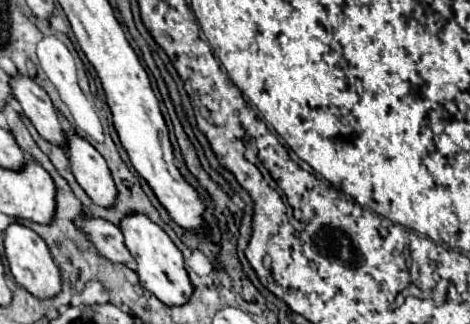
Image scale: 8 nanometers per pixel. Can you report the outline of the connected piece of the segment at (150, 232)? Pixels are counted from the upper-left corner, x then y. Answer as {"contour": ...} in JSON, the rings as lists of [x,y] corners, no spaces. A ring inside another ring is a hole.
{"contour":[[[142,212],[126,214],[120,222],[120,230],[124,234],[126,248],[134,256],[136,272],[138,272],[138,278],[140,278],[142,286],[146,290],[150,290],[154,296],[158,296],[164,304],[170,304],[170,306],[184,304],[190,298],[194,288],[192,288],[190,278],[186,274],[182,252],[172,242],[172,238],[158,224],[154,224],[148,216],[144,216]]]}

